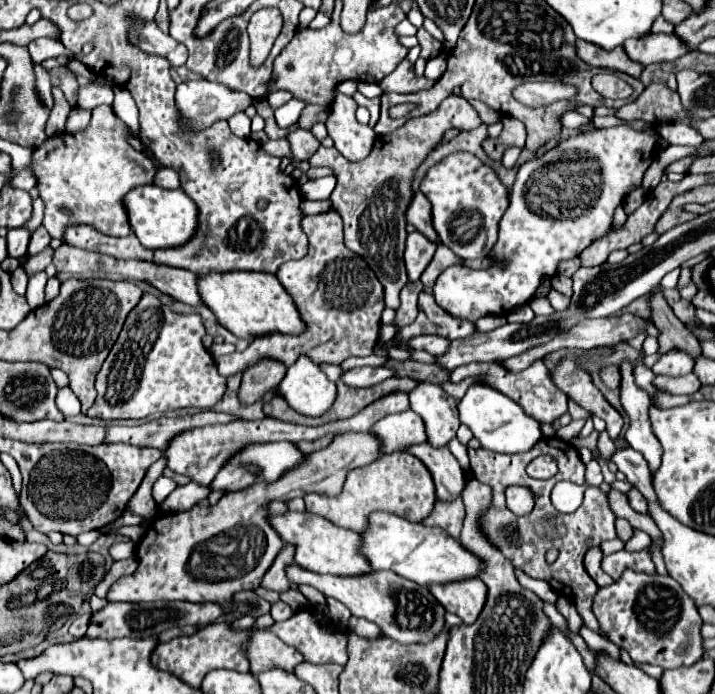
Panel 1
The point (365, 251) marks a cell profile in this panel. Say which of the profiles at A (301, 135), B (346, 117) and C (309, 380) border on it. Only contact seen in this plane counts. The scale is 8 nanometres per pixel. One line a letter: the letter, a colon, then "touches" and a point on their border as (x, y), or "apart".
A: touches (314, 152)
B: touches (356, 160)
C: apart

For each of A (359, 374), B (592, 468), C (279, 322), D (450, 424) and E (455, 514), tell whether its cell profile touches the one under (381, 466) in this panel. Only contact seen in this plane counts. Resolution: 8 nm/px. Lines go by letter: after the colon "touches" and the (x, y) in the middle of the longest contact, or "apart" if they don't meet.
A: apart
B: apart
C: apart
D: apart
E: touches (431, 511)

